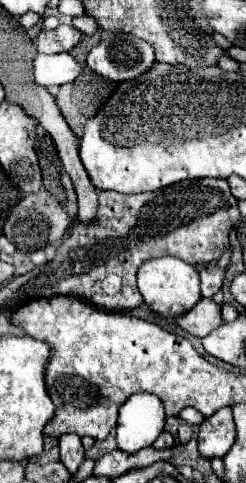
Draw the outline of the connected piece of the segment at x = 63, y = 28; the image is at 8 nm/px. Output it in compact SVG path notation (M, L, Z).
M60 24L56 30L40 32L36 38L36 46L38 52L42 54L58 54L58 52L72 50L80 38L82 38L80 30L76 30L70 24Z

